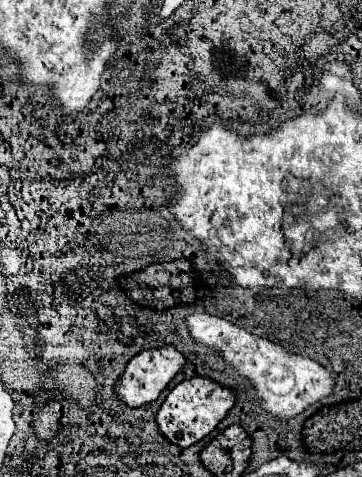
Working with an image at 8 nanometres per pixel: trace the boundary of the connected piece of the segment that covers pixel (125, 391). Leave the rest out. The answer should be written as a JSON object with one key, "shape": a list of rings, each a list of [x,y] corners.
{"shape":[[[165,343],[161,347],[155,347],[155,349],[145,349],[141,353],[137,353],[129,363],[127,363],[127,369],[125,373],[121,375],[115,391],[119,395],[119,399],[123,399],[127,405],[133,405],[133,407],[139,407],[139,405],[145,405],[145,403],[151,403],[159,397],[159,393],[169,385],[169,381],[185,367],[187,363],[187,357],[171,343]]]}

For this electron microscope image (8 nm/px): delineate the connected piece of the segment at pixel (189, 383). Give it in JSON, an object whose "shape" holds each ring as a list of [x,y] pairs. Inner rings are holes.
{"shape":[[[191,377],[187,381],[181,381],[169,391],[167,399],[163,401],[157,413],[157,423],[161,433],[171,443],[177,443],[179,447],[189,447],[199,439],[203,439],[205,435],[209,435],[233,405],[235,405],[235,389],[221,385],[211,377]]]}

